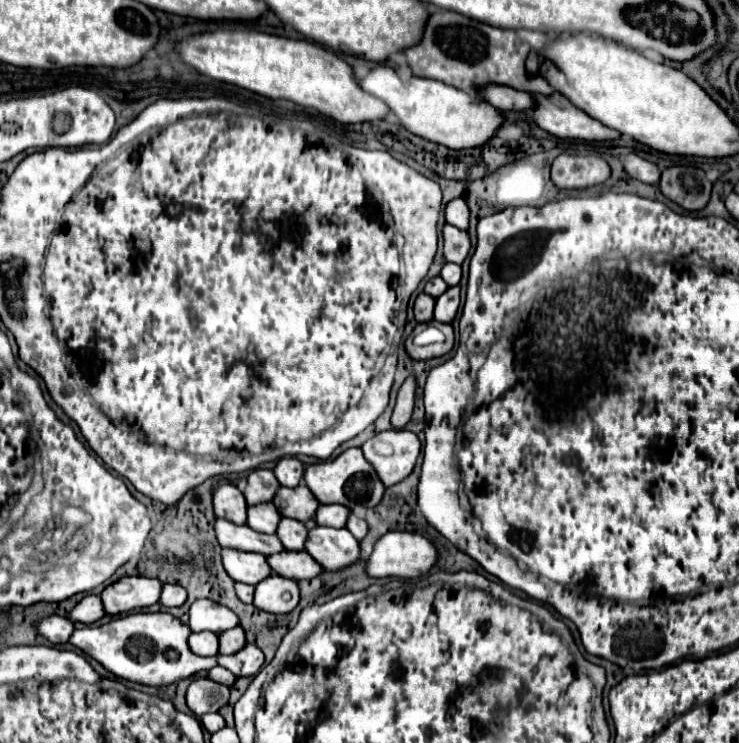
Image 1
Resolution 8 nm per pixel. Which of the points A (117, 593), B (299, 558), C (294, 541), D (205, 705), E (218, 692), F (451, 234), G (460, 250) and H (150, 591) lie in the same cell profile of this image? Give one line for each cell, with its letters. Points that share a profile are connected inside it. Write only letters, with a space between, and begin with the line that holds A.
A H
B
C
D E
F G

